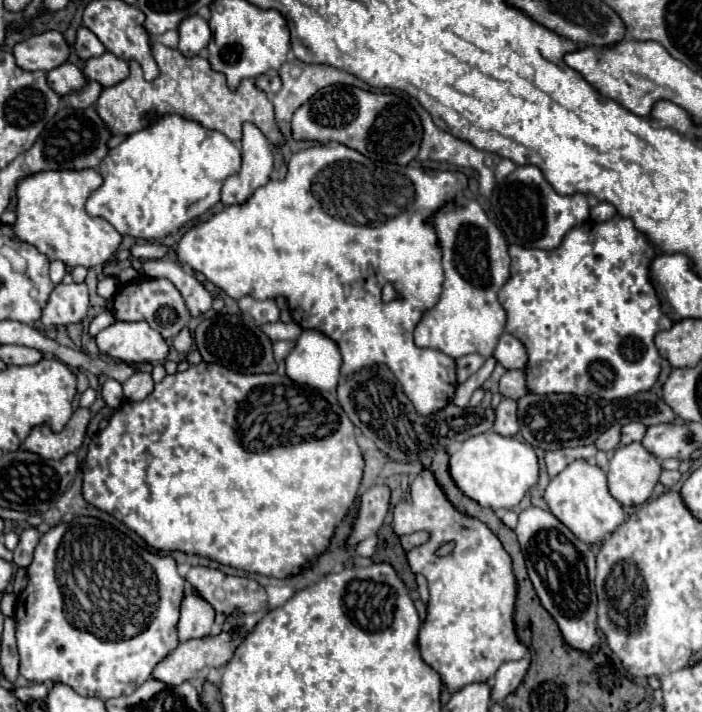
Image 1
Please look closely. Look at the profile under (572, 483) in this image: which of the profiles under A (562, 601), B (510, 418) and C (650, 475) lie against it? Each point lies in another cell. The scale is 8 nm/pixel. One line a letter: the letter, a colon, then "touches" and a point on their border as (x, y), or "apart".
A: touches (569, 529)
B: apart
C: touches (611, 494)

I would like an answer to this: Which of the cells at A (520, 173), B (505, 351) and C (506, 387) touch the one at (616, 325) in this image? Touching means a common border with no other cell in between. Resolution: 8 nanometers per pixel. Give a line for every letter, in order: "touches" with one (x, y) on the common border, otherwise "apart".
A: touches (548, 249)
B: touches (521, 343)
C: touches (526, 377)

